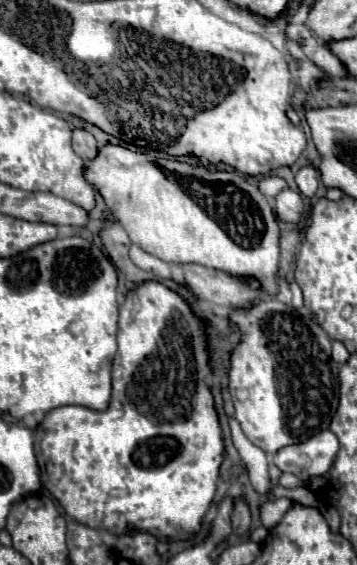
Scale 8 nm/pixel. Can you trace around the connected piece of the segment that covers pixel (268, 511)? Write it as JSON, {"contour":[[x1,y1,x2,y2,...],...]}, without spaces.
{"contour":[[282,497,282,499,276,499,276,501,268,501,260,507,260,517,262,517,262,525,266,529,272,529,274,525,280,523,280,519,284,517,284,513,288,509,292,509,294,501,288,499,288,497]]}

